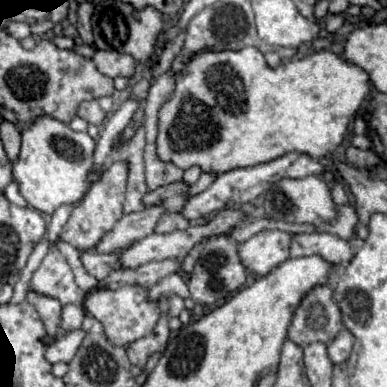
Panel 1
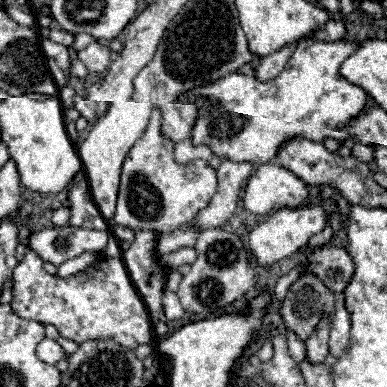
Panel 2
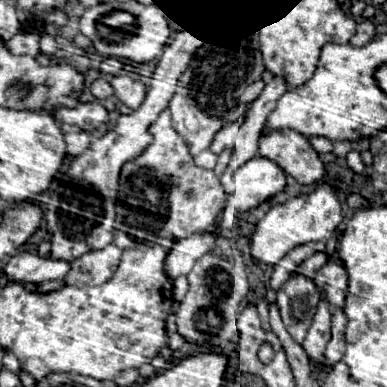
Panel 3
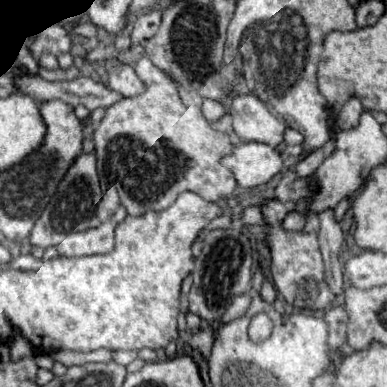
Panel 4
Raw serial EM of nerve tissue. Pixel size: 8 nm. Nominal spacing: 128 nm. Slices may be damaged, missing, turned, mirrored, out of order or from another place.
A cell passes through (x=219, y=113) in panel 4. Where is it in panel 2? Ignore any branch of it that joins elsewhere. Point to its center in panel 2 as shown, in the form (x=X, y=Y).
(x=184, y=152)

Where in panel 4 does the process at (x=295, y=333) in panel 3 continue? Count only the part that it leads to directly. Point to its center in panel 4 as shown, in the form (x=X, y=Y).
(x=297, y=264)

